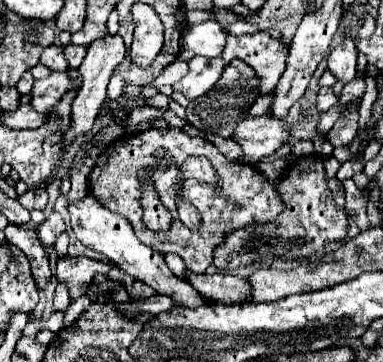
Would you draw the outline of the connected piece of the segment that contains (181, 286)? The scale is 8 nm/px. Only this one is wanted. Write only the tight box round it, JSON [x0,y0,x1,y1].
[68,194,214,308]

